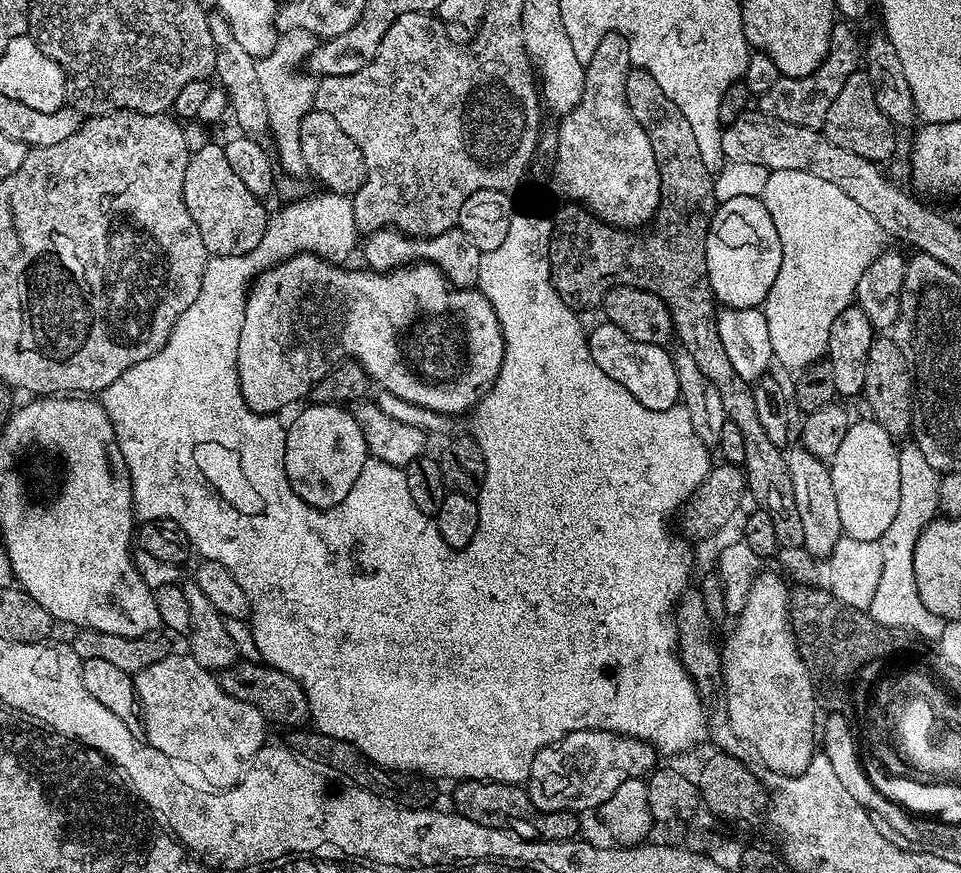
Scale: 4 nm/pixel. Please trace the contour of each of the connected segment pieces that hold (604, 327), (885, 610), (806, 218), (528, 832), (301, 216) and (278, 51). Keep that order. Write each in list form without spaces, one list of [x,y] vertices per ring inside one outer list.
[[[600,322],[596,329],[591,329],[590,343],[592,357],[605,374],[610,374],[614,382],[626,386],[642,406],[650,410],[670,410],[677,407],[680,400],[678,374],[674,370],[673,353],[667,352],[664,344],[651,344],[630,338],[618,326]]]
[[[914,442],[899,449],[900,457],[900,489],[898,490],[898,514],[894,514],[894,522],[890,522],[886,534],[879,540],[882,550],[882,578],[878,578],[878,590],[874,590],[874,598],[870,613],[882,626],[905,628],[917,637],[939,641],[945,621],[936,616],[922,602],[916,589],[916,575],[913,560],[915,550],[923,535],[924,529],[937,519],[940,507],[940,477],[926,462],[926,454]]]
[[[802,170],[769,171],[762,199],[780,239],[780,269],[776,276],[771,277],[770,294],[762,305],[766,326],[770,326],[772,355],[788,368],[803,370],[825,359],[830,326],[834,326],[834,318],[838,318],[838,314],[853,303],[858,278],[862,278],[866,266],[870,266],[885,251],[886,233],[873,216],[866,214],[854,198],[842,194],[838,186]]]
[[[462,780],[455,785],[456,805],[454,811],[458,816],[478,822],[478,826],[501,828],[520,836],[523,840],[547,842],[550,840],[577,839],[581,817],[575,812],[543,812],[532,804],[527,787],[519,784],[503,784],[493,780]]]
[[[327,190],[322,194],[298,200],[277,212],[273,211],[268,218],[266,234],[262,234],[262,242],[258,242],[254,250],[237,256],[212,256],[202,274],[201,288],[220,284],[224,292],[240,292],[240,288],[251,288],[253,280],[266,269],[281,264],[291,256],[301,256],[304,253],[323,256],[329,262],[344,262],[355,248],[357,251],[358,241],[362,236],[354,222],[352,197]]]
[[[290,30],[281,33],[275,48],[269,56],[259,57],[255,69],[258,72],[259,86],[266,101],[268,127],[274,136],[276,150],[280,154],[279,169],[292,176],[305,175],[308,167],[302,156],[301,124],[310,111],[315,109],[317,79],[308,76],[293,76],[292,72],[315,51],[317,39],[306,30]]]

